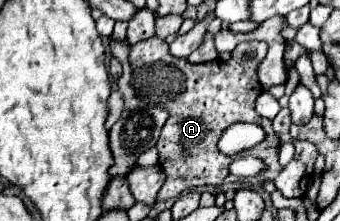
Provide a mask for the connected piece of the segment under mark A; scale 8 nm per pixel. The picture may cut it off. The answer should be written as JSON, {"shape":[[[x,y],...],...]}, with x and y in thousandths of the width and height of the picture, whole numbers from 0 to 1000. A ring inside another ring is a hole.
{"shape":[[[447,167],[441,186],[412,186],[400,204],[382,213],[382,285],[394,294],[394,394],[406,403],[406,439],[429,448],[429,457],[453,457],[459,475],[476,475],[482,493],[494,493],[500,529],[488,548],[488,566],[476,575],[476,611],[465,629],[465,692],[471,692],[471,756],[488,783],[488,819],[465,873],[465,910],[488,910],[506,891],[524,891],[535,864],[559,864],[594,837],[659,837],[659,828],[747,828],[759,837],[765,819],[806,819],[818,801],[818,783],[829,774],[829,747],[818,738],[818,656],[824,629],[812,620],[806,584],[800,584],[800,548],[765,529],[747,484],[753,484],[753,439],[771,421],[771,385],[759,367],[759,294],[771,285],[771,267],[782,258],[782,195],[765,186],[718,186],[706,195],[706,213],[688,231],[676,276],[618,276],[618,285],[594,285],[594,294],[565,294],[553,267],[524,267],[512,249],[500,249],[494,231],[494,195]],[[724,231],[753,231],[747,267],[718,267]],[[700,548],[724,548],[724,557],[753,557],[782,593],[782,638],[747,656],[741,674],[724,674],[724,701],[753,701],[765,719],[776,719],[788,738],[788,774],[753,810],[712,810],[712,801],[688,801],[671,774],[671,747],[688,729],[688,710],[653,701],[641,683],[641,629],[653,611],[659,584],[671,584],[676,566],[700,557]]]}

